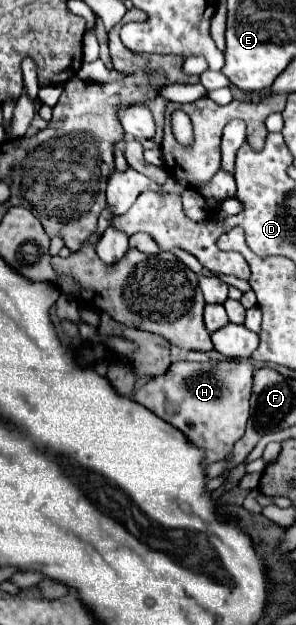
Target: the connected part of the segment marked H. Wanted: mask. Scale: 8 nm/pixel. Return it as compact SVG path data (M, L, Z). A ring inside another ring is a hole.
M207 361L171 363L167 373L147 381L133 397L161 419L181 429L191 443L205 449L205 463L225 459L237 439L245 433L249 419L249 397L253 389L255 367L251 361Z

